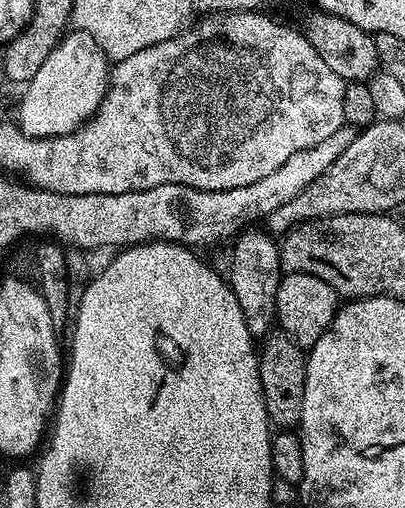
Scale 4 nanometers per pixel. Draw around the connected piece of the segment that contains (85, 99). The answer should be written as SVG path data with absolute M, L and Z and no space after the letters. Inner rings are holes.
M70 30L59 40L36 76L26 84L17 126L36 139L67 135L94 115L103 103L109 80L109 60L93 37L84 30Z

